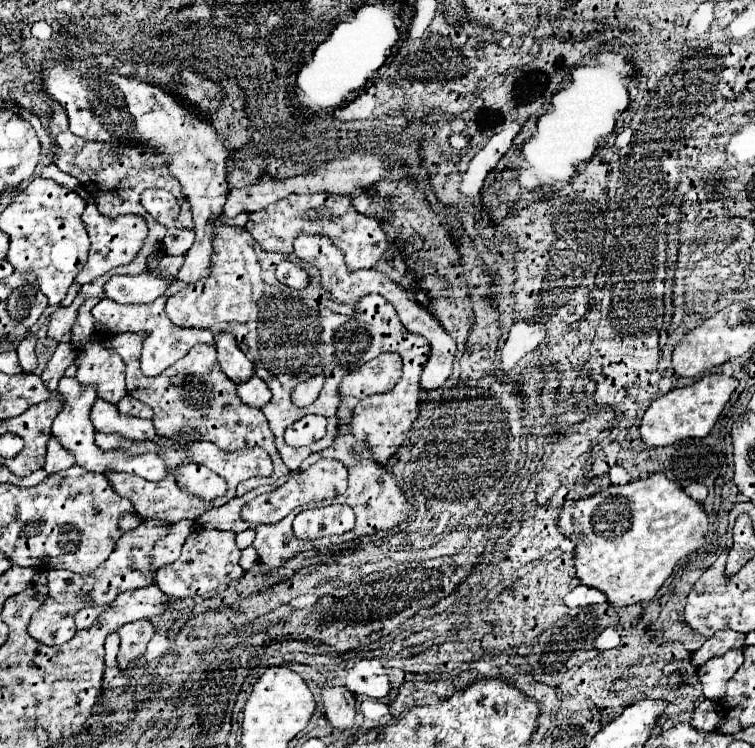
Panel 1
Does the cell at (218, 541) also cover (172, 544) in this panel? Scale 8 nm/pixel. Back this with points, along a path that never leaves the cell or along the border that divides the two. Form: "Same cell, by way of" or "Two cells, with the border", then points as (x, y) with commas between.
Two cells, with the border (153, 575), (160, 568), (173, 564), (178, 560), (181, 556), (182, 546), (196, 524)

